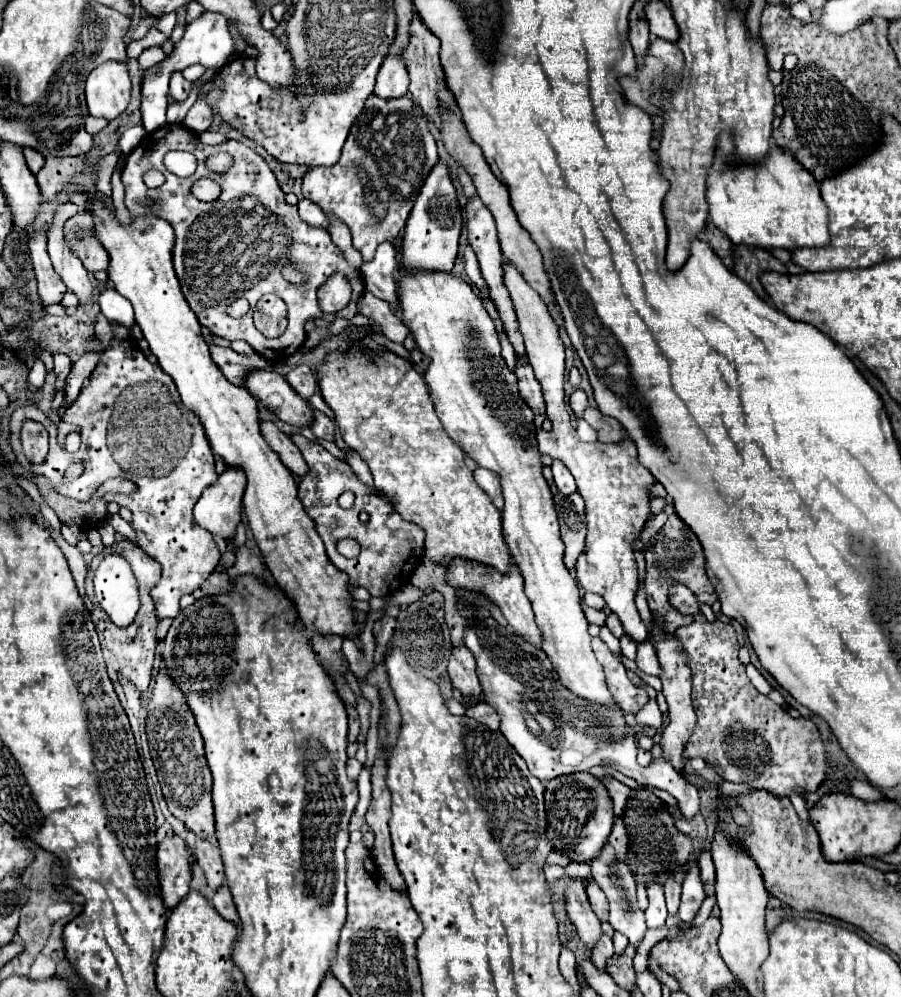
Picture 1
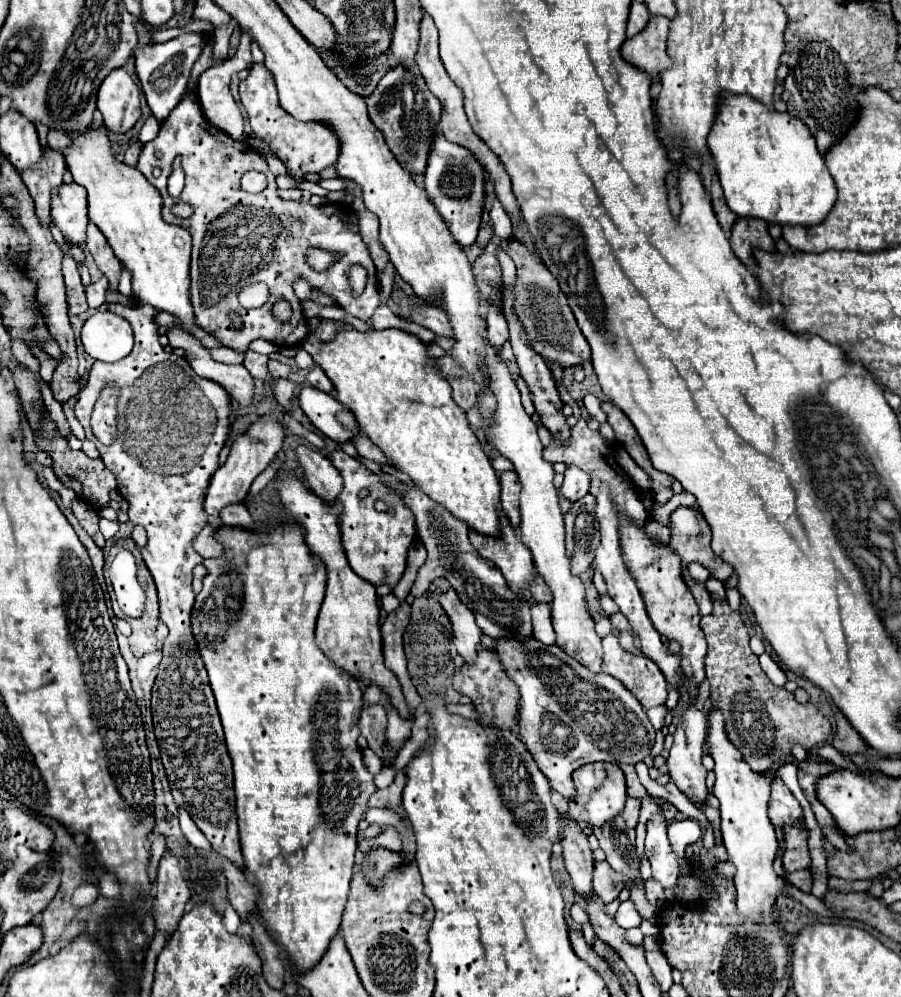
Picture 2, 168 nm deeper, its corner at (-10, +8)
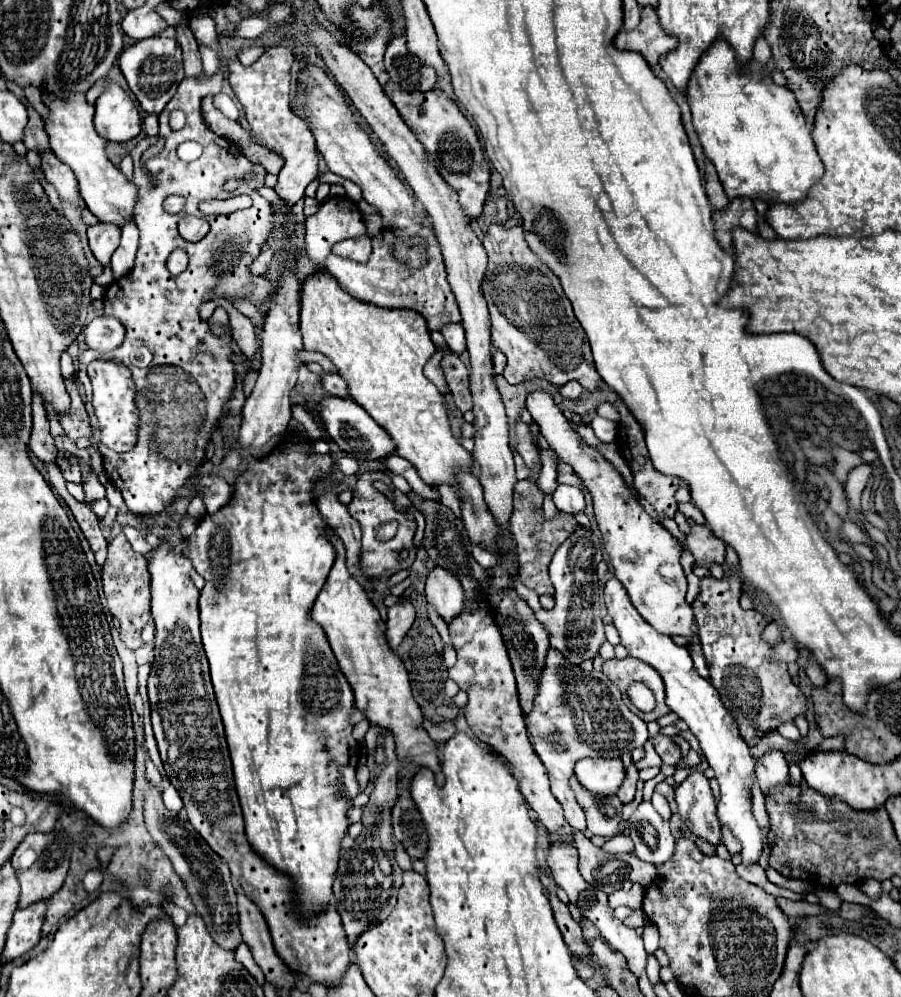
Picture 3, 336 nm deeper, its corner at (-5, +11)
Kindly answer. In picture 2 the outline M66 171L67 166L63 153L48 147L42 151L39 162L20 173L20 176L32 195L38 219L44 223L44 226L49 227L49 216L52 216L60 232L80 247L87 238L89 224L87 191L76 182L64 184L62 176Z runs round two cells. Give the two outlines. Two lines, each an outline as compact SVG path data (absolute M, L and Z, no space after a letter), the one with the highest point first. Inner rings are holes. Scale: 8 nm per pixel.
M44 148L38 163L20 173L36 207L38 219L49 227L51 216L51 195L53 189L63 184L63 174L67 171L63 153L52 148Z
M70 182L53 189L51 216L63 235L74 241L75 245L83 245L89 224L87 191L84 187Z

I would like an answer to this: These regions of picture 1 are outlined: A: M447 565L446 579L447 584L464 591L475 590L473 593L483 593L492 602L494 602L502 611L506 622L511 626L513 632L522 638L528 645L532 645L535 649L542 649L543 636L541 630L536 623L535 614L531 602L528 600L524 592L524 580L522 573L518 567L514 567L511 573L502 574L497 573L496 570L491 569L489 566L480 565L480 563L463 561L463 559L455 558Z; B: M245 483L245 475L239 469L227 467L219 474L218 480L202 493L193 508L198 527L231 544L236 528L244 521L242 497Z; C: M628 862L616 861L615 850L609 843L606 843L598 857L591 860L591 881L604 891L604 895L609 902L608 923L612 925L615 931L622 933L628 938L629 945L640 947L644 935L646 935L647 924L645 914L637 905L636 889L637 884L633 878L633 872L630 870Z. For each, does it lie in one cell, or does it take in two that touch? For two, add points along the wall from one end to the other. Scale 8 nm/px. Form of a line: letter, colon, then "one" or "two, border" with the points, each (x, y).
A: one
B: one
C: one

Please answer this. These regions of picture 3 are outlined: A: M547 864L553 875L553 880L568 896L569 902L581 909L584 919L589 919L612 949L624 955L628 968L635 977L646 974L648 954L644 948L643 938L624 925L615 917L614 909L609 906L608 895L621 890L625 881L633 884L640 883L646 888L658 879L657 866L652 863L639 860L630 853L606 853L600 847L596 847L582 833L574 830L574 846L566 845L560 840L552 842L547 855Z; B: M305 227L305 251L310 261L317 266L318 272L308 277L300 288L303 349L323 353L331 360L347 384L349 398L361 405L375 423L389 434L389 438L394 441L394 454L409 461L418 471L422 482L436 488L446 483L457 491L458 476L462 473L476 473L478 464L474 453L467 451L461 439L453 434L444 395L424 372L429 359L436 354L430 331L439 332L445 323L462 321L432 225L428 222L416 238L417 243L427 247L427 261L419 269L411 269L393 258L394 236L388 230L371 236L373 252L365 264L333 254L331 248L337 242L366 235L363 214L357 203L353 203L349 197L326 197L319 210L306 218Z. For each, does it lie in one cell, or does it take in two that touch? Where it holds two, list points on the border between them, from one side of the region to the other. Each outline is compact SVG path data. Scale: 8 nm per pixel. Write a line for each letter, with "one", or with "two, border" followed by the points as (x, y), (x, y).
A: two, border (574, 845), (577, 851), (578, 871), (591, 885), (600, 888), (607, 896)
B: two, border (318, 271), (327, 272), (345, 291), (363, 302), (418, 312), (430, 330)

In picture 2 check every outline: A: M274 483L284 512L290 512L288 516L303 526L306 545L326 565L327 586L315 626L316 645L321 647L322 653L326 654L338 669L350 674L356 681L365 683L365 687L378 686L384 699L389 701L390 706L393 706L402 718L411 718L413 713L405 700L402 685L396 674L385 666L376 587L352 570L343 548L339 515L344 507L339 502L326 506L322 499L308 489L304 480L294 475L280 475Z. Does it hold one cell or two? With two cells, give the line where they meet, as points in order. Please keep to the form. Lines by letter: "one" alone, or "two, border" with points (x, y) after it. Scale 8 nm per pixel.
A: one

